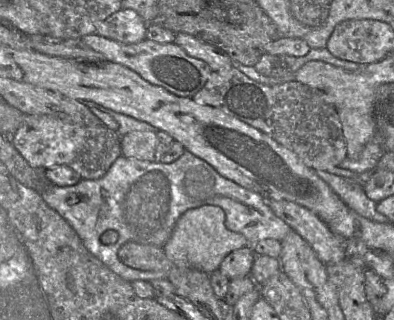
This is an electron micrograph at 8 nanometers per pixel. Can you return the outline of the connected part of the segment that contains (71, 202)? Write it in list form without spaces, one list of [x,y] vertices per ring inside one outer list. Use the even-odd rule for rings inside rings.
[[[187,150],[170,164],[121,155],[99,179],[82,180],[67,187],[52,185],[40,195],[50,208],[70,224],[91,254],[130,283],[167,279],[168,274],[163,271],[142,271],[125,265],[119,259],[120,248],[127,242],[163,248],[181,216],[194,208],[207,205],[221,207],[226,214],[227,229],[242,234],[248,241],[246,247],[252,249],[264,239],[281,242],[292,231],[273,213],[262,195],[223,177],[210,164]],[[107,231],[118,233],[114,244],[102,243],[101,238]]]

